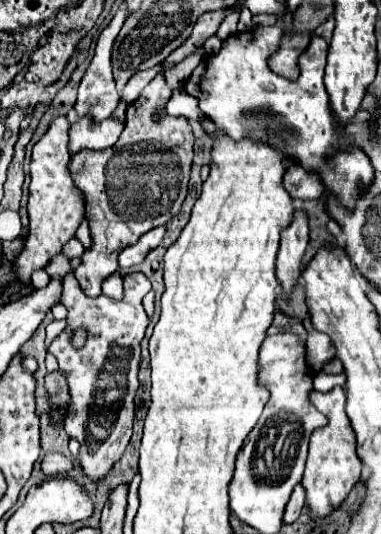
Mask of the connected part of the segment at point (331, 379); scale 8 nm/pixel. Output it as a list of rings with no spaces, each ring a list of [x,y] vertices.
[[[317,372],[315,374],[315,390],[321,390],[321,392],[329,392],[333,386],[343,386],[347,380],[341,374],[327,374],[327,372]]]

